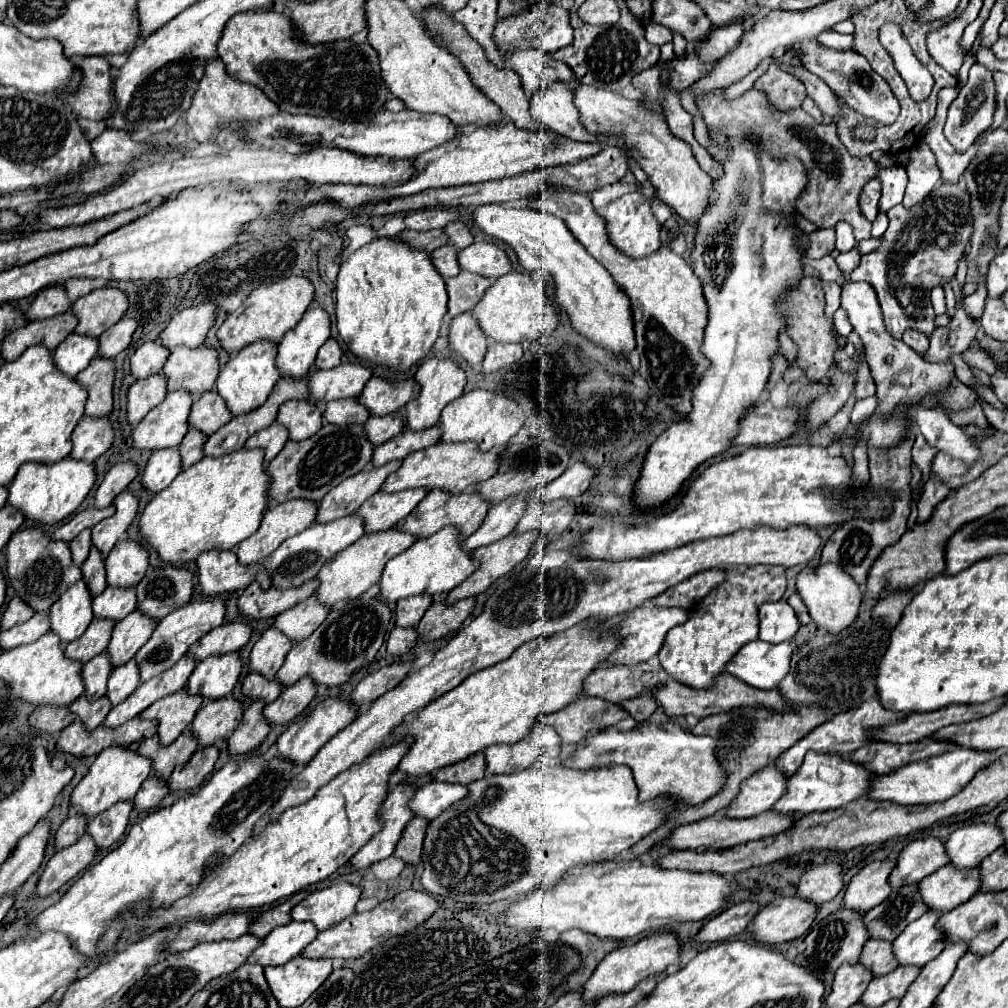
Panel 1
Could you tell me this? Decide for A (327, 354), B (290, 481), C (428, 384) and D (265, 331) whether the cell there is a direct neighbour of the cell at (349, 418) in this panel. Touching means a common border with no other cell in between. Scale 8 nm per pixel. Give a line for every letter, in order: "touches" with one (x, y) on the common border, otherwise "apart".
A: apart
B: touches (342, 425)
C: apart
D: apart

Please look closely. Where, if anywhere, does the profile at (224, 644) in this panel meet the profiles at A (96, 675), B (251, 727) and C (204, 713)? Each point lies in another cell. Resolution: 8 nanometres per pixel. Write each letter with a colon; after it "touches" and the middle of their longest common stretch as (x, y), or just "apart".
A: apart
B: apart
C: apart

